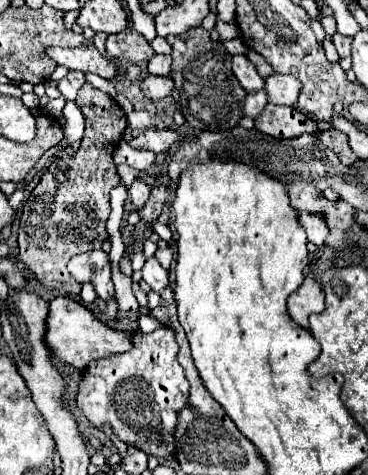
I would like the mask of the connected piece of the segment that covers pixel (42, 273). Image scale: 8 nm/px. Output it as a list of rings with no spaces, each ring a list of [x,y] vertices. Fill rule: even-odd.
[[[86,83],[76,97],[76,105],[80,107],[82,115],[86,117],[86,131],[84,139],[78,151],[74,153],[60,153],[44,171],[40,183],[32,189],[28,201],[24,203],[22,219],[20,219],[20,229],[18,229],[18,259],[28,265],[28,269],[36,275],[40,283],[44,283],[50,289],[66,291],[68,295],[80,295],[80,283],[68,273],[66,265],[76,253],[84,253],[88,249],[100,249],[102,243],[106,241],[106,219],[110,215],[110,189],[120,183],[120,177],[116,173],[116,165],[112,161],[112,153],[116,145],[122,139],[122,133],[126,129],[126,115],[124,111],[116,105],[112,97],[106,93],[94,89],[90,83]]]

